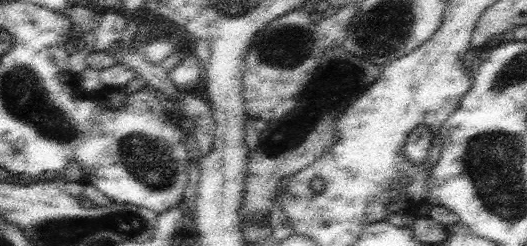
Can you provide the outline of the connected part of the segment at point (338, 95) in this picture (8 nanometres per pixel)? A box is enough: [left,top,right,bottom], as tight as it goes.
[240,45,385,218]

